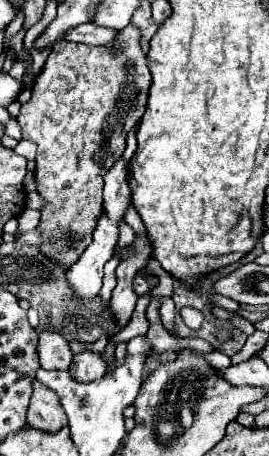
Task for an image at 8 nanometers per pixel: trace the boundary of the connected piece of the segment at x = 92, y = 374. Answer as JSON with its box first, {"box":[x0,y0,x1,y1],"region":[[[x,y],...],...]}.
{"box":[70,351,106,383],"region":[[[84,351],[80,355],[74,355],[70,373],[74,379],[88,383],[88,381],[100,379],[106,373],[106,361],[102,361],[100,351]]]}

